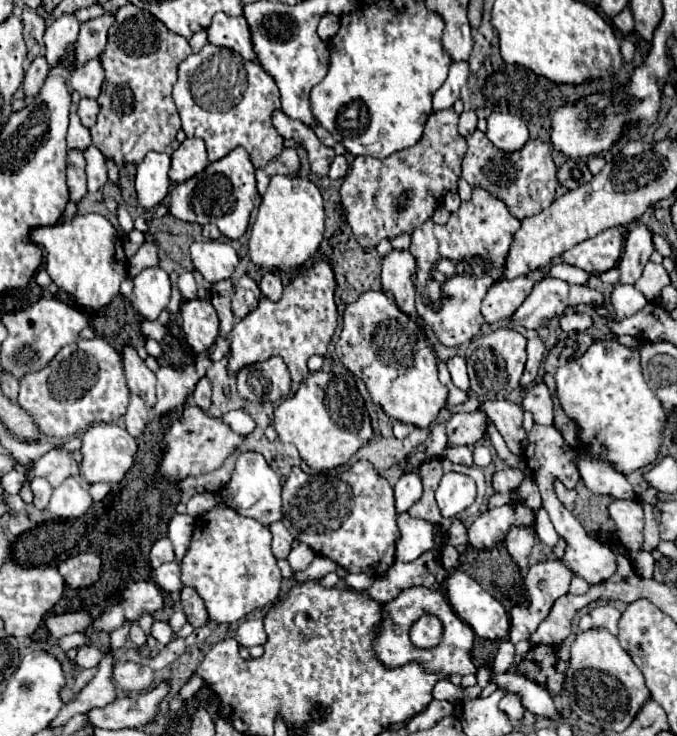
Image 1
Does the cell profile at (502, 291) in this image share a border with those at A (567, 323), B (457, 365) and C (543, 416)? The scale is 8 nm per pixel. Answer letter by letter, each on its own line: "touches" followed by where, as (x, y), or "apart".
A: apart
B: apart
C: apart

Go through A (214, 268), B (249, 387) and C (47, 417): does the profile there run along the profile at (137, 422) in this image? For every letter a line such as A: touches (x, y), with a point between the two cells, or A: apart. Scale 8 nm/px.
A: apart
B: apart
C: touches (126, 406)

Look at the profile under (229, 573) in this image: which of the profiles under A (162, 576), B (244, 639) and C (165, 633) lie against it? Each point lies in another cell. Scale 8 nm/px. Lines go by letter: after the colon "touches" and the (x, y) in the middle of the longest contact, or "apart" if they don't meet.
A: touches (179, 575)
B: touches (244, 618)
C: apart

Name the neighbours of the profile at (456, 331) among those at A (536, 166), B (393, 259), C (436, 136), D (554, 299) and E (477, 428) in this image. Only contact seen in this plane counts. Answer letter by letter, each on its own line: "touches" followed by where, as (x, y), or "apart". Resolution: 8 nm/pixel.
A: touches (500, 199)
B: touches (415, 281)
C: touches (421, 225)
D: apart
E: apart

